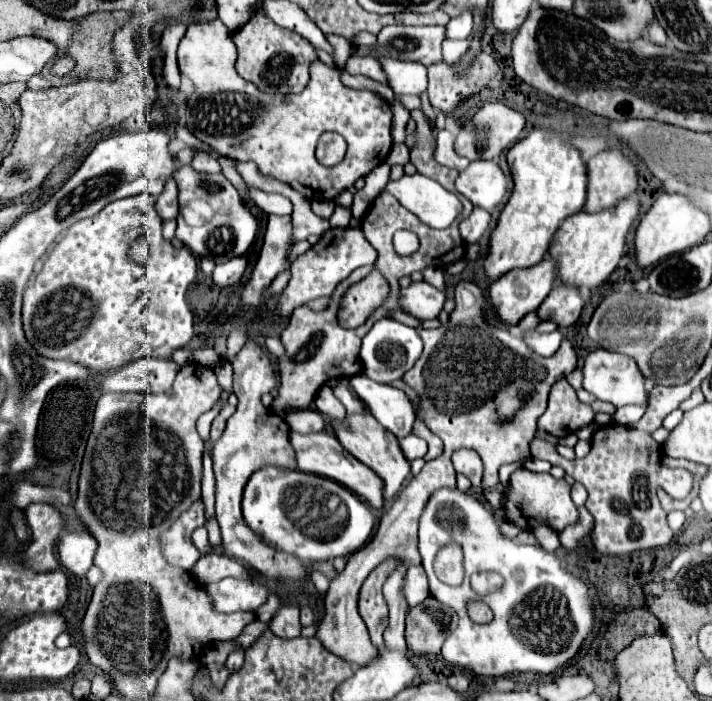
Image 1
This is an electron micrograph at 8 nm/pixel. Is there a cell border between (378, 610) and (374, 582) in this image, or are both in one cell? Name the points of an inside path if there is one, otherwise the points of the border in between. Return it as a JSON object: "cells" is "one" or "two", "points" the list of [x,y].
{"cells":"one","points":[[373,612]]}

